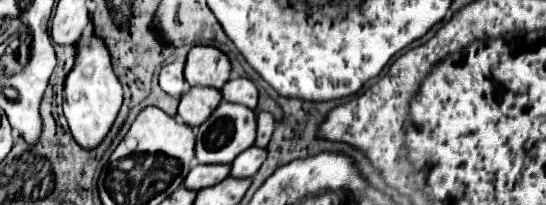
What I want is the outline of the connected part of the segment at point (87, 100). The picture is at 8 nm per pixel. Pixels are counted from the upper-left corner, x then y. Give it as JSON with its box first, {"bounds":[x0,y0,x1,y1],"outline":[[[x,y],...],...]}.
{"bounds":[63,38,123,148],"outline":[[[83,38],[77,42],[77,56],[75,66],[69,72],[65,80],[65,102],[63,112],[69,122],[73,138],[83,148],[95,148],[109,132],[123,100],[121,84],[111,68],[111,56],[101,38],[91,38],[89,44],[83,42]]]}

